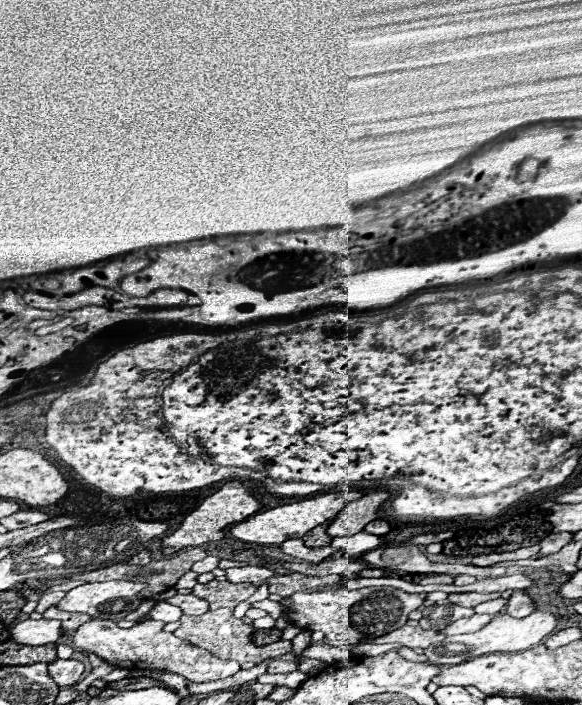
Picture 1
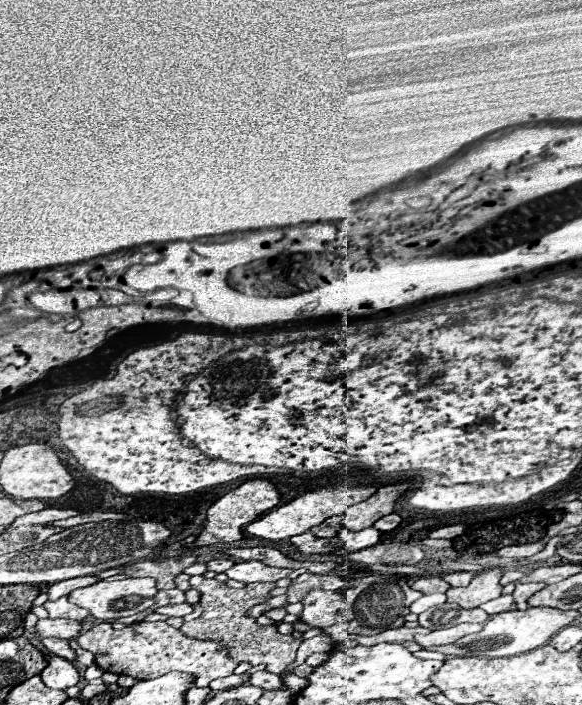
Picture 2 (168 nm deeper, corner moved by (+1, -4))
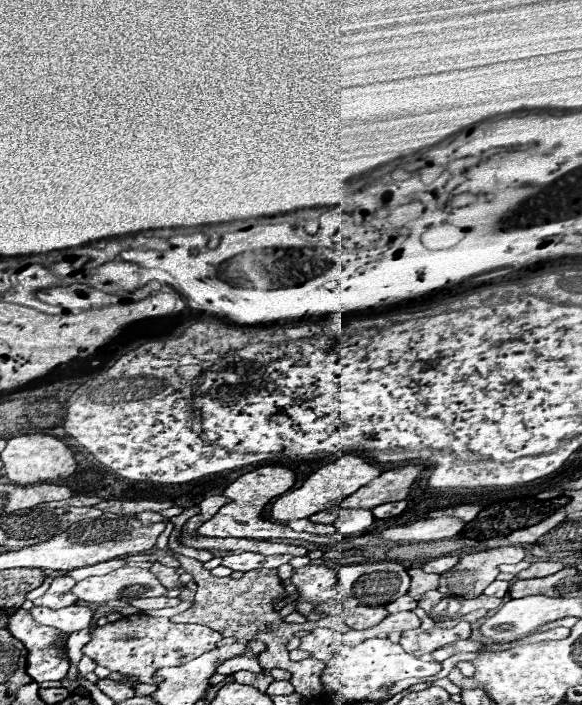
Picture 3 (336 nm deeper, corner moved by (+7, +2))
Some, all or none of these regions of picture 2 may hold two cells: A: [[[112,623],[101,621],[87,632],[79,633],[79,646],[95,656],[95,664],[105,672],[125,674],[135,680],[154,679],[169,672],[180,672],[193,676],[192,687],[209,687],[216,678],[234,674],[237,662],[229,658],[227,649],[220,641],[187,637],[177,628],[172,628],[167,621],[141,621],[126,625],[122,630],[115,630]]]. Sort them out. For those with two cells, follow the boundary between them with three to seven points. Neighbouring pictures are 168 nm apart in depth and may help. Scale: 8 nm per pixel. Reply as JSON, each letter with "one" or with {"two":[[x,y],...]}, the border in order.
{"A":"one"}

